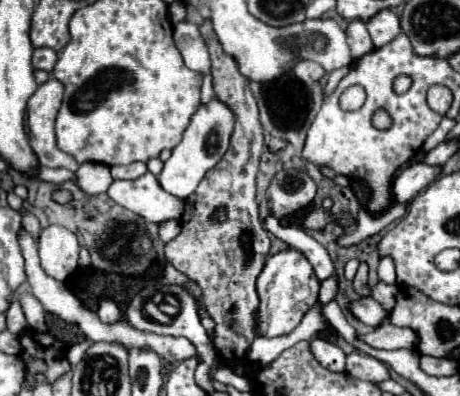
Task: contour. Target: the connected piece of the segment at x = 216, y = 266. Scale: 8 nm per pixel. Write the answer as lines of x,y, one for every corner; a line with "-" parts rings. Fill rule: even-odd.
204,20
200,32
212,58
214,96
234,112
236,124
224,158
206,174
206,178
198,184
198,190
186,200
186,210
180,220
182,232
166,244
164,254
176,270
198,284
202,304
216,320
214,344
224,362
234,368
248,364
246,346
250,346
256,336
254,310
258,310
258,292
254,282
270,252
270,238
260,222
256,200
256,172
264,138
258,120
258,106
248,80
238,74
234,58
226,58
226,54
222,54
222,46
218,46
218,38
214,38
210,22
-
218,208
226,210
226,220
222,222
216,220

